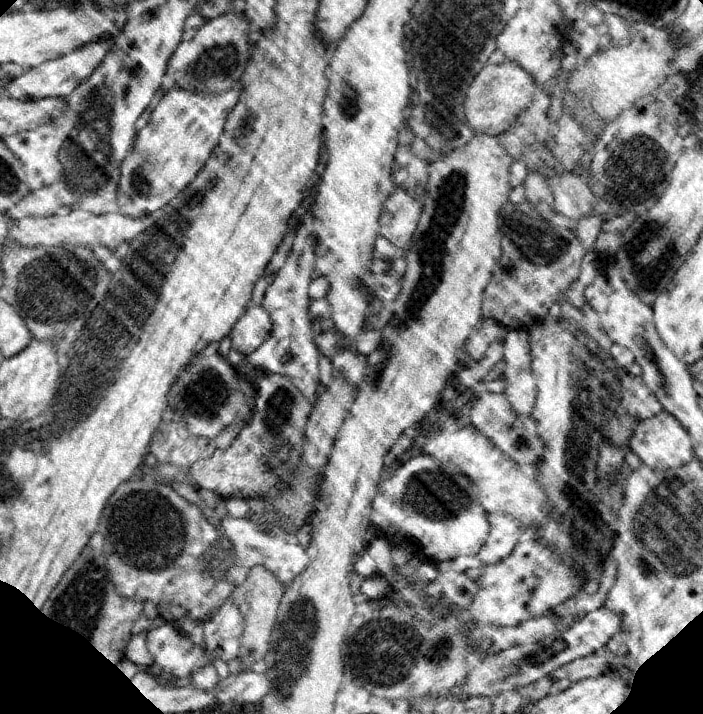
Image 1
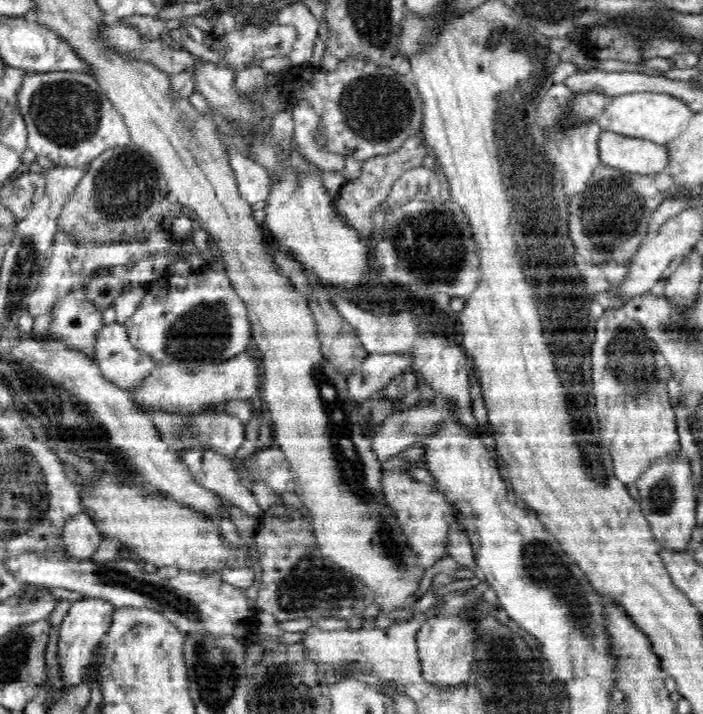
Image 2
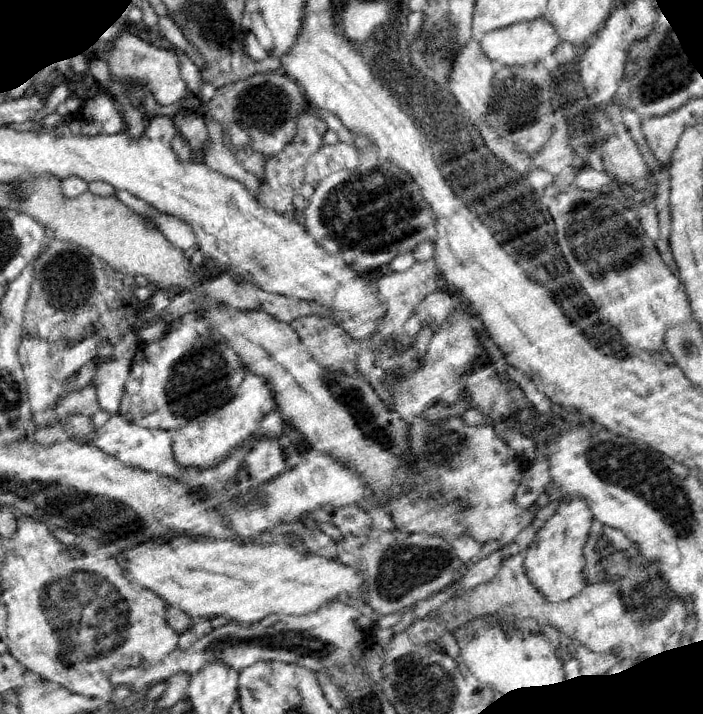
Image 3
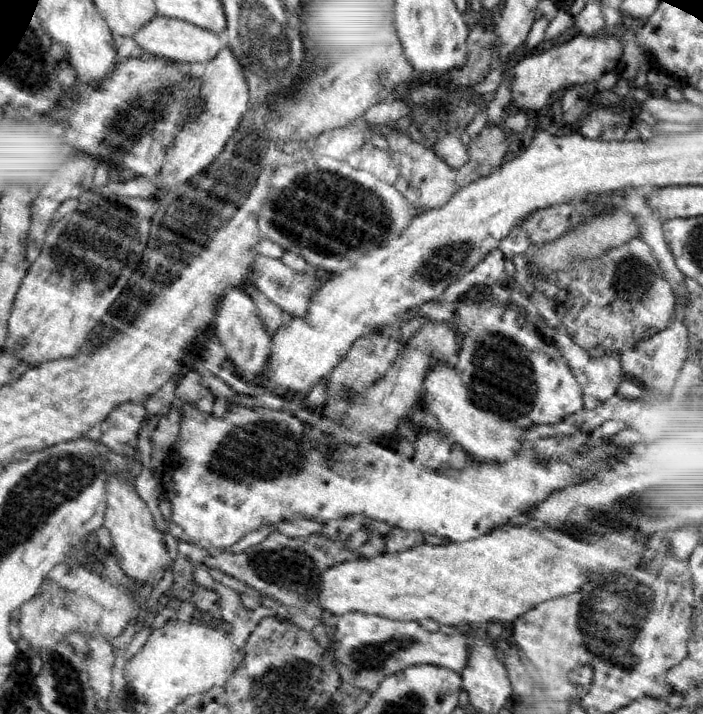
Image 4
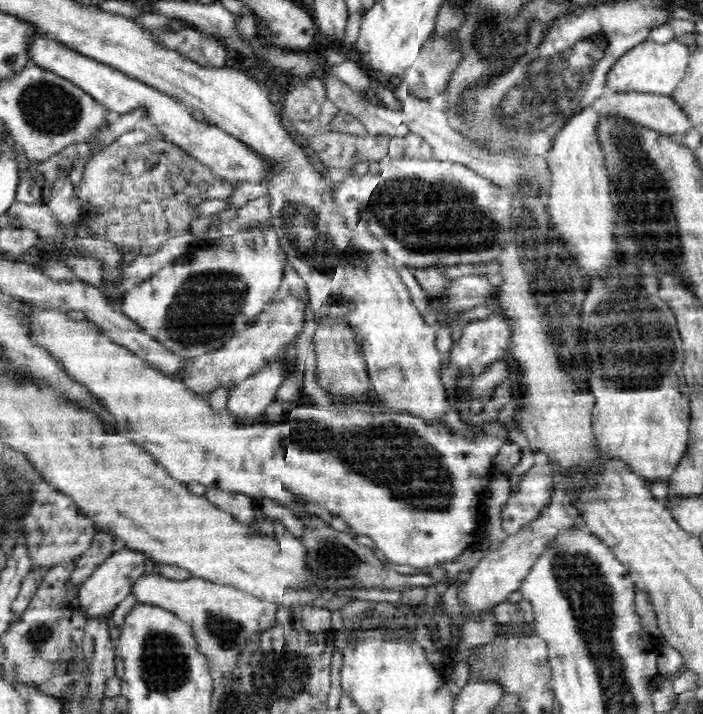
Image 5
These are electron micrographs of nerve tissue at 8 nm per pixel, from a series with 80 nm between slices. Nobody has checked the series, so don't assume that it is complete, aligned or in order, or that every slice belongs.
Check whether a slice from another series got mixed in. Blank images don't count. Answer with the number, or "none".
none

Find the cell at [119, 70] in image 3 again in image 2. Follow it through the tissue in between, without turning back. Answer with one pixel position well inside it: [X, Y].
[296, 14]

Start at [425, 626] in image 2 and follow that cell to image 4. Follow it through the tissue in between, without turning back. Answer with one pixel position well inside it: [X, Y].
[137, 548]

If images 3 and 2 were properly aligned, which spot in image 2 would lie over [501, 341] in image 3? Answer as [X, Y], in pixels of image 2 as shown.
[496, 421]

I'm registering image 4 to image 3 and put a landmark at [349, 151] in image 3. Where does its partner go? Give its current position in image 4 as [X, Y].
[353, 151]

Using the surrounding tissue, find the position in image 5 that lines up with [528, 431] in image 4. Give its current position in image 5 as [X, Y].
[157, 351]

